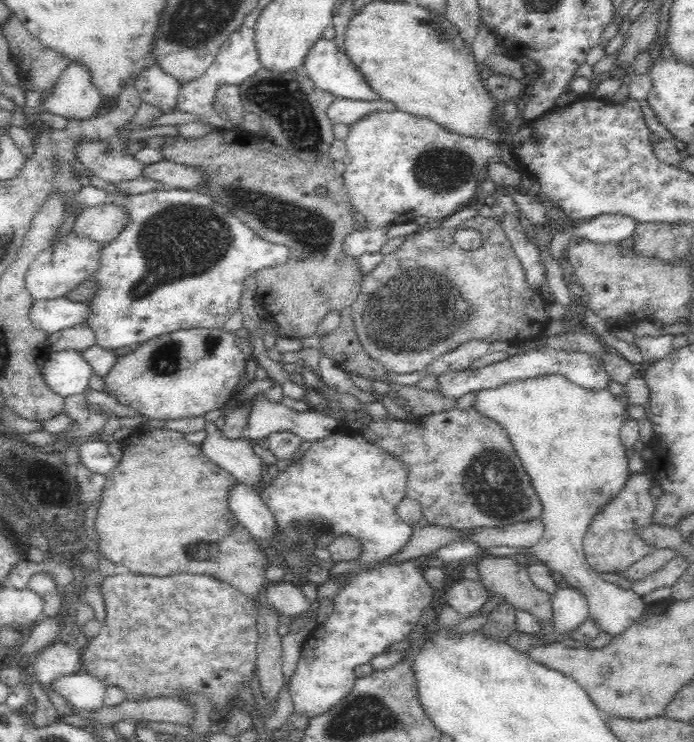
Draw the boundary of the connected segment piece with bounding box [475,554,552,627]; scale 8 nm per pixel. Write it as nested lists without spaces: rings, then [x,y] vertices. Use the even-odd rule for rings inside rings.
[[[482,554],[476,559],[479,580],[483,588],[491,590],[508,603],[513,604],[516,609],[525,610],[534,615],[542,625],[549,627],[552,622],[552,596],[546,591],[538,589],[528,576],[527,562],[518,560],[515,557],[499,557],[489,554]]]

